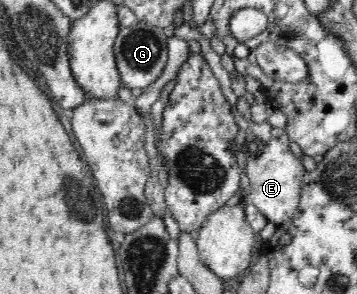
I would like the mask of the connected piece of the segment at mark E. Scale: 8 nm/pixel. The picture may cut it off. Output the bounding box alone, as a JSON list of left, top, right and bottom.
[243,137,306,225]

